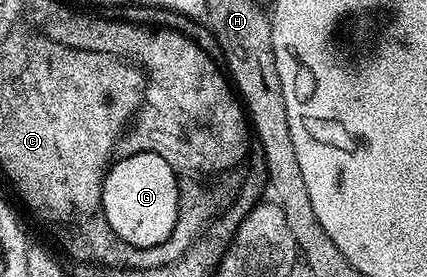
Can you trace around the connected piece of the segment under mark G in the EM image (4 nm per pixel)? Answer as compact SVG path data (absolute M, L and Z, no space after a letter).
M133 152L111 163L103 178L103 210L109 226L126 246L137 250L168 239L176 226L179 181L160 154Z

